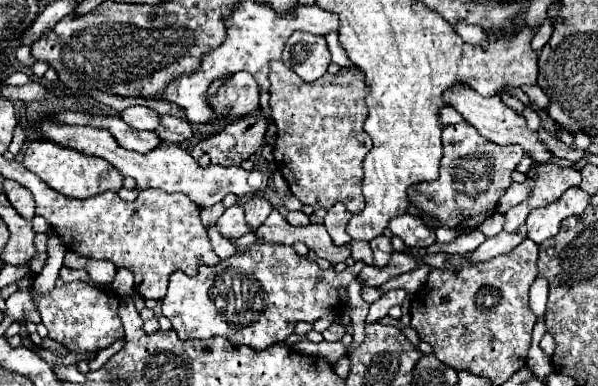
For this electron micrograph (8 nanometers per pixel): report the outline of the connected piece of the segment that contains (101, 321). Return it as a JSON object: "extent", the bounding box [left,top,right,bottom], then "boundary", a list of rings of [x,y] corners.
{"extent":[36,278,124,352],"boundary":[[[60,278],[56,280],[54,290],[50,290],[48,294],[40,296],[40,300],[36,300],[36,306],[40,302],[40,308],[36,308],[42,316],[42,324],[44,324],[44,312],[54,314],[54,338],[56,342],[64,344],[70,352],[94,352],[94,350],[102,350],[112,346],[116,340],[124,338],[124,328],[122,328],[122,320],[118,316],[118,306],[120,300],[114,292],[106,292],[100,290],[88,282],[62,282]]]}

